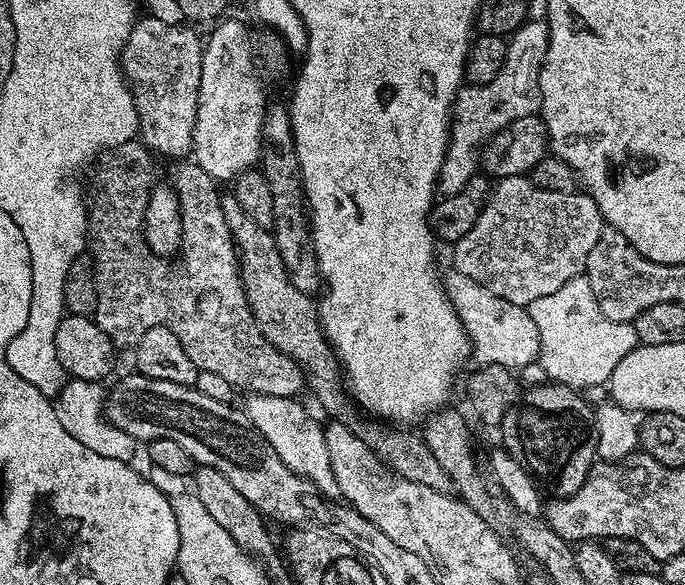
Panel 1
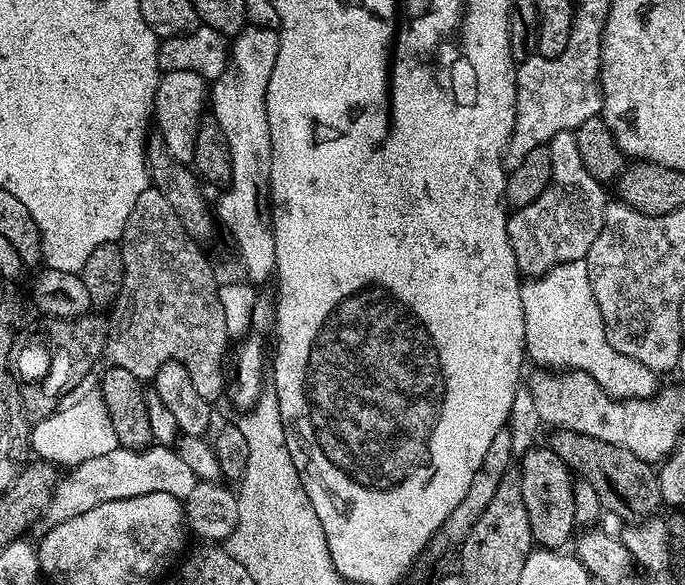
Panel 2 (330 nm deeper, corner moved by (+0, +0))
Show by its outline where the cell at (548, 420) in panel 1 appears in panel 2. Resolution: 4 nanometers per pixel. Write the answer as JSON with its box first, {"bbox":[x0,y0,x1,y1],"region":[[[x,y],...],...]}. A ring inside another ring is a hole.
{"bbox":[518,446,577,550],"region":[[[535,446],[519,457],[518,471],[522,482],[522,498],[526,502],[526,518],[530,518],[532,539],[541,549],[560,550],[564,543],[574,536],[572,528],[577,527],[574,512],[574,476],[554,454],[551,447]]]}

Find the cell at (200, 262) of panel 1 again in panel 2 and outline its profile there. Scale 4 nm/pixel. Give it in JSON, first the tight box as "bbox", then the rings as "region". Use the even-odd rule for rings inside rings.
{"bbox":[106,187,230,402],"region":[[[149,187],[138,198],[138,202],[134,202],[134,210],[130,210],[130,218],[126,218],[126,226],[124,234],[118,241],[122,250],[122,262],[124,263],[124,281],[122,282],[122,290],[120,296],[116,299],[114,307],[111,309],[110,327],[108,330],[108,347],[106,356],[115,367],[122,370],[130,370],[130,374],[134,374],[141,382],[148,382],[155,377],[156,371],[163,366],[167,360],[177,360],[179,364],[184,366],[190,374],[190,382],[194,382],[194,390],[198,390],[198,394],[202,394],[202,398],[206,398],[210,402],[216,402],[220,396],[220,391],[224,388],[224,347],[230,343],[230,337],[226,330],[226,318],[222,314],[222,306],[218,302],[218,279],[212,273],[212,264],[204,257],[204,252],[199,248],[197,241],[182,226],[180,216],[170,206],[170,202],[166,202],[166,198],[157,190],[157,188]]]}

